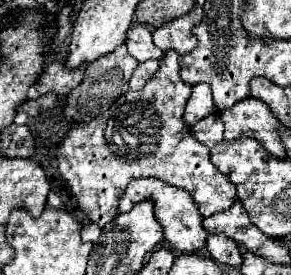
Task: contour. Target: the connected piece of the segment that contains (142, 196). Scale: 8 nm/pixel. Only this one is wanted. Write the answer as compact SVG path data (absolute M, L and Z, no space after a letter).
M134 179L126 187L126 191L122 193L118 209L130 211L140 201L152 201L154 203L154 217L162 225L164 241L170 243L174 249L178 249L182 253L196 253L206 245L208 233L202 227L202 215L198 213L194 201L190 199L190 195L186 191L170 187L170 185L164 183L164 181L158 181L158 179Z

